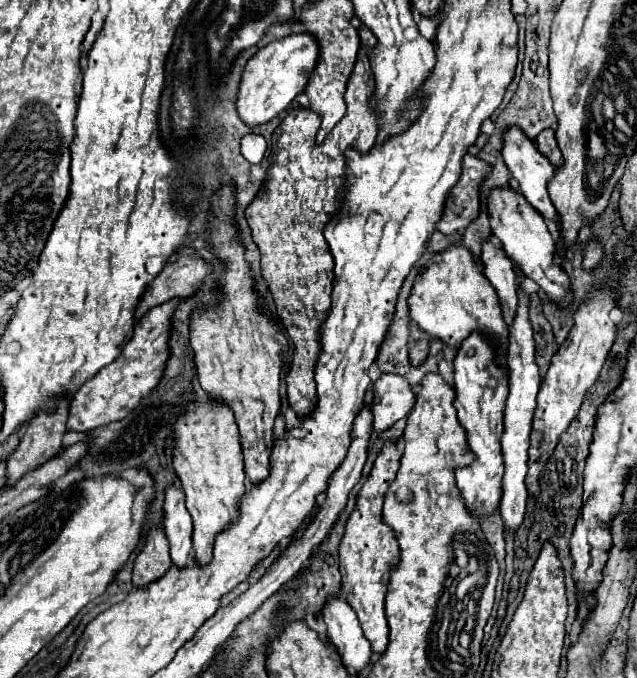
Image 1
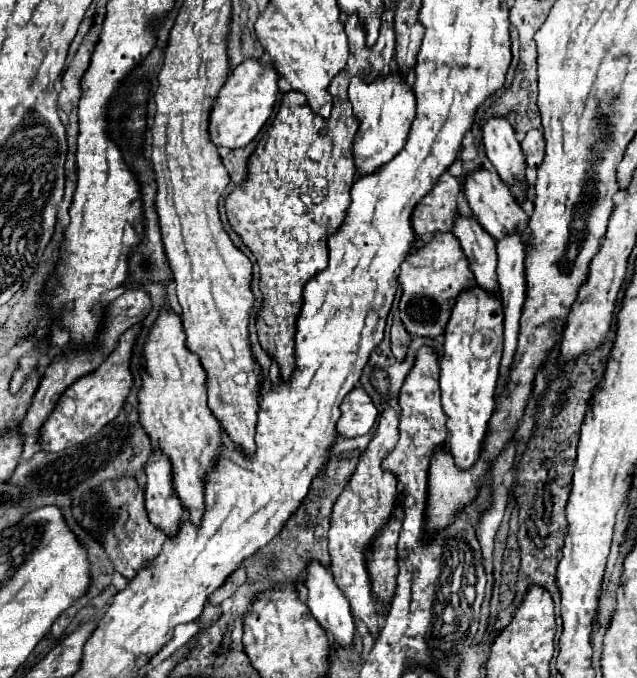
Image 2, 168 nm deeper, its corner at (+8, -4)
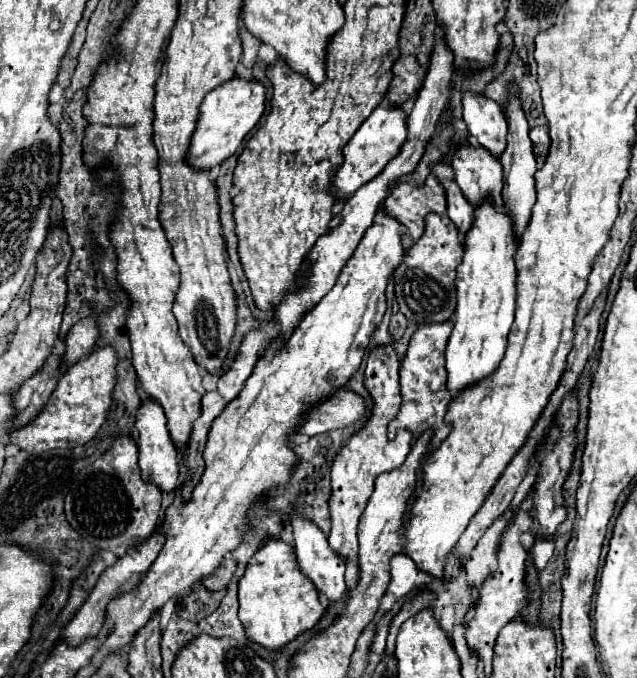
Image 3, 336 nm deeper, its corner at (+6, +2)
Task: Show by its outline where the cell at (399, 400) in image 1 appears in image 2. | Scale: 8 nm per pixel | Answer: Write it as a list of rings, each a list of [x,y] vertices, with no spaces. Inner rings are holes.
[[[354,387],[340,405],[342,417],[338,423],[338,435],[342,437],[358,437],[366,435],[376,423],[378,411],[372,399],[366,395],[362,387]]]

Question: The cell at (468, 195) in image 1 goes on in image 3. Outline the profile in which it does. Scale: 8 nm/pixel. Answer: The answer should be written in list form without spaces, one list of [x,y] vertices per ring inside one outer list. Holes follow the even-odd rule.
[[[430,173],[424,185],[396,185],[386,197],[386,211],[394,215],[418,241],[424,233],[424,217],[428,213],[446,213],[446,191],[436,175]]]

